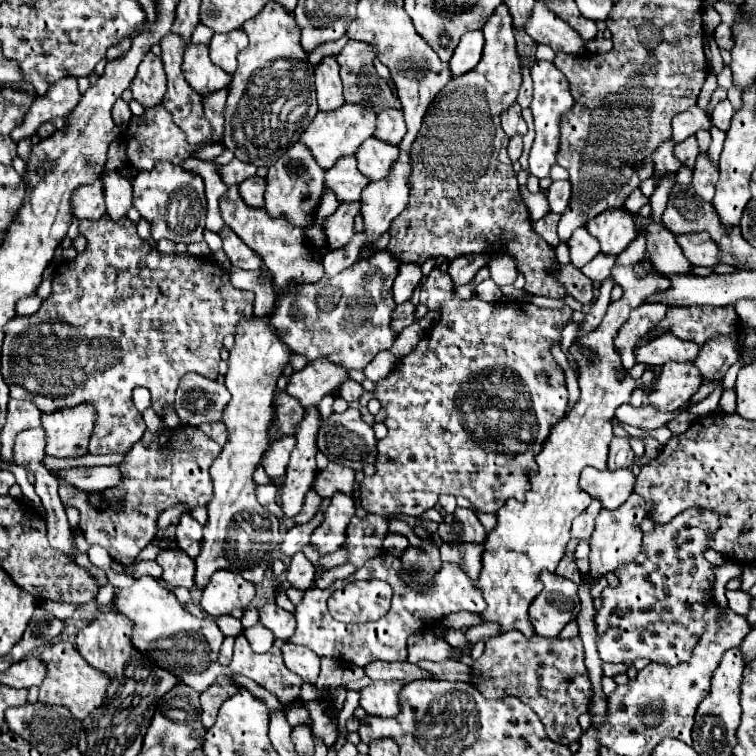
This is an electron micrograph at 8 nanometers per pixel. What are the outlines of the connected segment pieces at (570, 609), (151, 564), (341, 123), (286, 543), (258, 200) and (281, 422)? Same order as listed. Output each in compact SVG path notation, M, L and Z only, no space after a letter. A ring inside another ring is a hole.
M549 571L541 573L543 591L529 607L529 617L535 633L541 637L557 637L563 627L579 615L581 601L577 585Z
M139 561L133 565L133 577L139 579L141 575L151 575L155 579L161 577L161 567L155 561Z
M343 105L341 109L337 111L331 111L331 113L323 113L319 111L315 115L315 119L311 121L309 129L303 133L303 145L307 145L307 149L311 151L311 155L315 157L315 161L327 171L335 165L335 161L343 155L355 155L357 147L367 139L371 137L375 131L375 113L373 109L365 109L361 105Z
M317 513L309 523L297 525L297 527L289 529L289 531L285 533L283 543L281 543L281 555L293 557L297 551L301 551L301 549L305 547L305 543L309 543L309 535L313 533L315 527L319 527L321 521L323 521L323 513Z
M249 177L239 185L239 195L251 207L263 207L263 193L265 193L265 179Z
M285 391L277 397L277 427L271 427L269 435L271 435L271 443L281 439L283 435L293 435L295 433L295 425L303 419L303 407L299 405L299 401L295 401L293 397L289 397Z

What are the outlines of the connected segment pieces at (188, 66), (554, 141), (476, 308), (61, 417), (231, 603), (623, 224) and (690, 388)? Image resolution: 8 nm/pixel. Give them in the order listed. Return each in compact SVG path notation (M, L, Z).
M189 45L185 51L181 69L183 69L187 83L201 97L211 95L219 89L227 89L231 83L231 75L211 63L209 47L205 45Z
M535 61L531 67L533 77L533 119L535 119L535 141L529 153L529 171L539 179L549 175L551 165L555 163L555 155L559 151L559 119L573 105L573 97L569 93L569 83L563 73L551 61Z
M437 267L427 275L427 279L421 285L421 303L427 305L429 309L437 309L441 313L441 319L439 319L437 327L433 327L429 331L429 335L425 335L419 341L419 345L413 349L413 353L399 359L395 369L385 379L375 383L373 397L379 399L381 407L387 413L383 423L387 425L389 433L383 441L377 443L377 461L375 461L377 473L371 477L365 477L361 481L361 507L367 513L377 513L381 517L393 517L395 513L419 517L421 513L425 513L427 509L431 509L439 503L439 495L453 495L453 497L469 499L477 511L495 513L499 507L505 505L505 501L509 497L515 497L515 499L525 497L527 489L531 487L529 473L531 473L531 469L535 469L535 457L537 457L539 449L543 449L543 441L547 441L551 429L561 421L561 417L567 411L565 371L557 365L555 357L551 355L551 347L561 343L561 329L571 321L573 311L567 305L563 305L561 309L543 309L530 301L518 302L519 305L517 303L485 303L485 301L479 301L477 297L471 297L469 301L461 301L461 299L453 297L451 277Z
M77 405L41 417L41 427L47 437L45 453L51 457L81 457L87 453L89 437L95 427L95 409Z
M215 571L209 585L203 589L201 609L211 615L229 615L233 609L247 609L255 597L255 585L239 573Z
M611 209L591 219L585 229L599 241L601 253L619 255L637 237L635 221L625 209Z
M669 361L659 369L653 387L647 393L647 401L659 411L673 413L683 407L699 387L701 375L693 363Z

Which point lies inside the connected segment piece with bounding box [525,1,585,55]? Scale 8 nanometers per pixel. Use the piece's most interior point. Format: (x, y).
(544, 27)

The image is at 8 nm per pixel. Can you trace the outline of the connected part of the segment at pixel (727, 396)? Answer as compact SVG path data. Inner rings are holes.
M734 389L723 392L722 400L719 401L718 411L725 415L736 412L736 392Z

